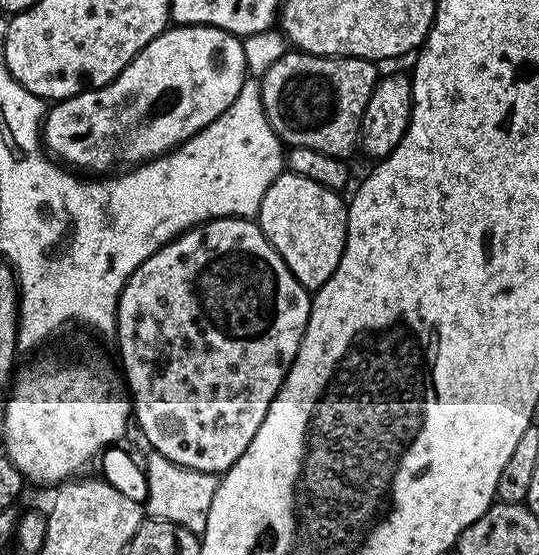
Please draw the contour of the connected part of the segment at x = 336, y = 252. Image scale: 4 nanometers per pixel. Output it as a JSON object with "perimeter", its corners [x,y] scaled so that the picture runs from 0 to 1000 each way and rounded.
{"perimeter":[[[540,308],[518,312],[494,351],[486,351],[482,414],[562,521],[596,521],[635,467],[646,422],[646,373],[631,353],[625,342],[597,337],[597,330]]]}

